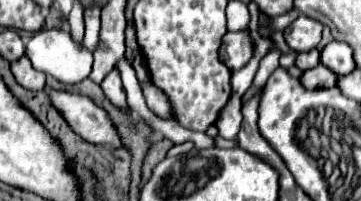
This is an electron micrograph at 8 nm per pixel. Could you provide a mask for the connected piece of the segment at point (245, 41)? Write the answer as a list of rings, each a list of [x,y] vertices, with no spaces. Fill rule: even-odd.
[[[240,30],[240,32],[226,32],[224,42],[222,42],[222,62],[230,70],[240,70],[246,66],[252,56],[254,56],[254,40],[250,36],[250,30]]]

